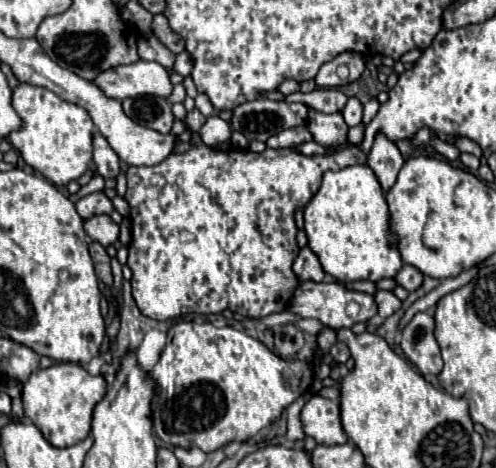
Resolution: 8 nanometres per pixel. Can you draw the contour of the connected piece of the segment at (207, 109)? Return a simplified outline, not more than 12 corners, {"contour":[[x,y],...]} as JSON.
{"contour":[[199,93],[196,108],[205,116],[215,113],[213,105],[205,94]]}

